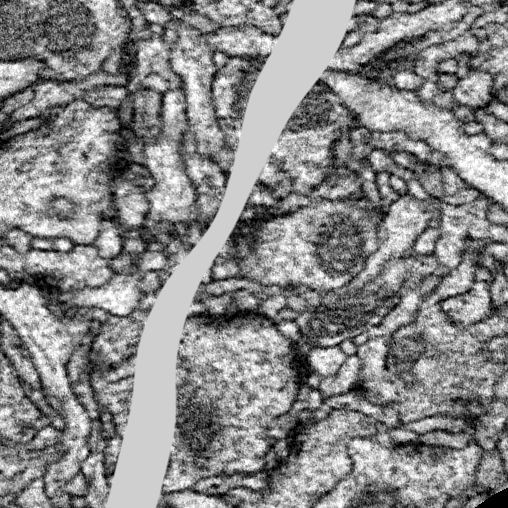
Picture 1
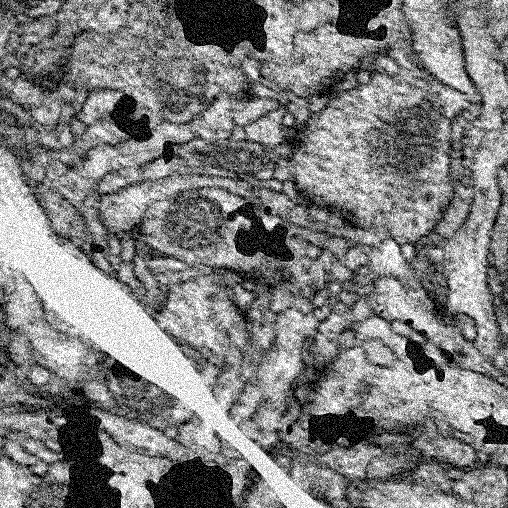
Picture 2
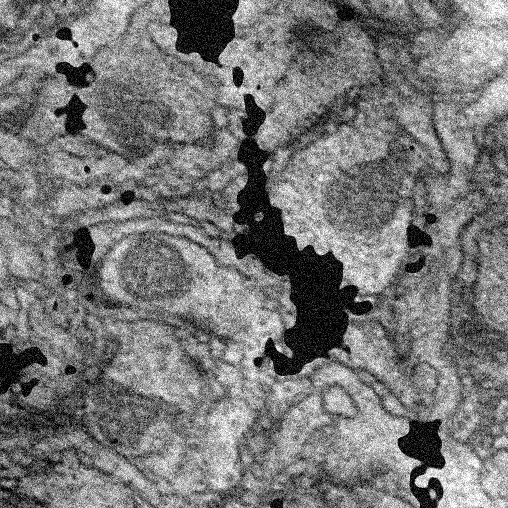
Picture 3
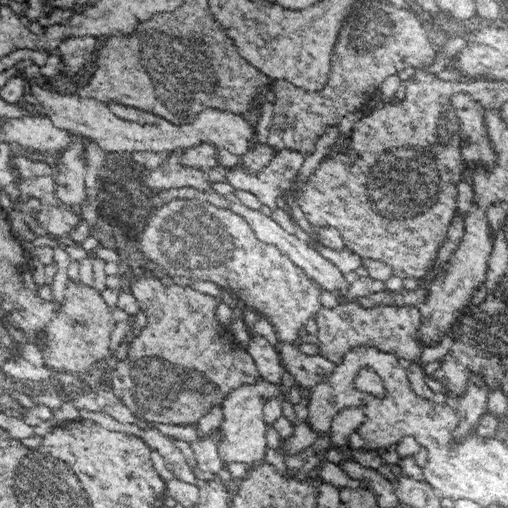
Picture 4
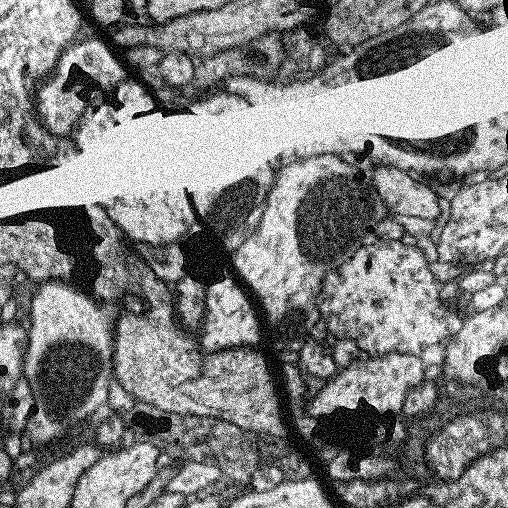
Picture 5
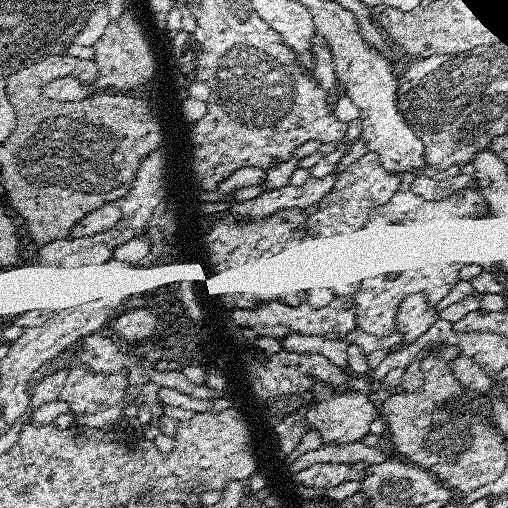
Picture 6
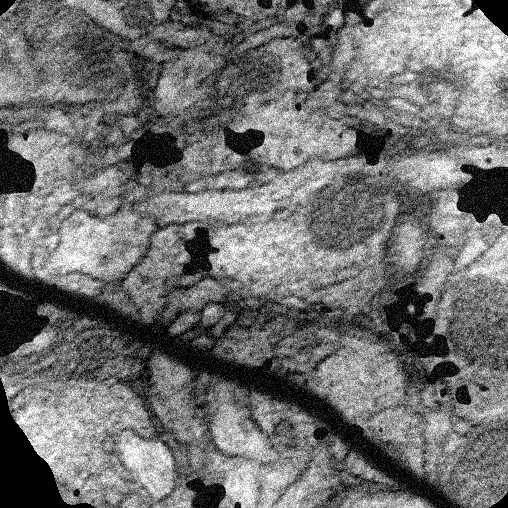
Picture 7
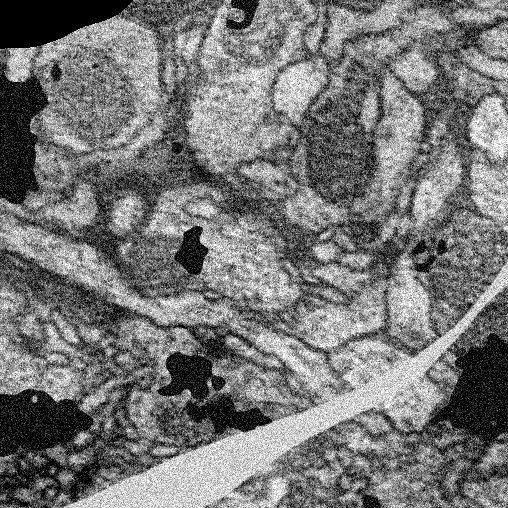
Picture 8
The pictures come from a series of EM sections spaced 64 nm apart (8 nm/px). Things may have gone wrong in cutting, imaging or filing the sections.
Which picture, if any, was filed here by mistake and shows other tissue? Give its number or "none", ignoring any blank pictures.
5

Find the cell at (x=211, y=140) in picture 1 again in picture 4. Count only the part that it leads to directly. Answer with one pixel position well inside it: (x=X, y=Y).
(x=190, y=434)

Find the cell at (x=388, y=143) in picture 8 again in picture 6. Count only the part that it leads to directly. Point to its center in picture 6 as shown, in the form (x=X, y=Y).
(x=291, y=20)

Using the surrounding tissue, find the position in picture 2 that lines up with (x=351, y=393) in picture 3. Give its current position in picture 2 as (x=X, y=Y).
(x=391, y=345)

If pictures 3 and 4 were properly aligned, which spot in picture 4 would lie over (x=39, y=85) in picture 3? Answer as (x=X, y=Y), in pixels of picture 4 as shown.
(x=92, y=46)

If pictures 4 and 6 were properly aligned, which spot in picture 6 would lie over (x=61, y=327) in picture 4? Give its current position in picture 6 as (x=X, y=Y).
(x=202, y=456)

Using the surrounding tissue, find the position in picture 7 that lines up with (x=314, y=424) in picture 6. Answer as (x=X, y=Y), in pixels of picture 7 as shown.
(x=205, y=93)

